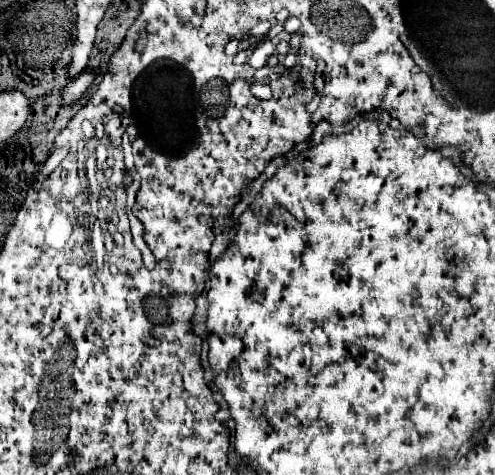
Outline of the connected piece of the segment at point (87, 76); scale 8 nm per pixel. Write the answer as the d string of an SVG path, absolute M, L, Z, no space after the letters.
M84 71L84 73L80 73L78 77L70 79L70 81L68 81L68 85L66 85L66 89L62 91L64 103L74 103L76 99L80 99L80 97L88 91L88 87L92 85L94 77L96 77L96 73L94 73L94 71Z

